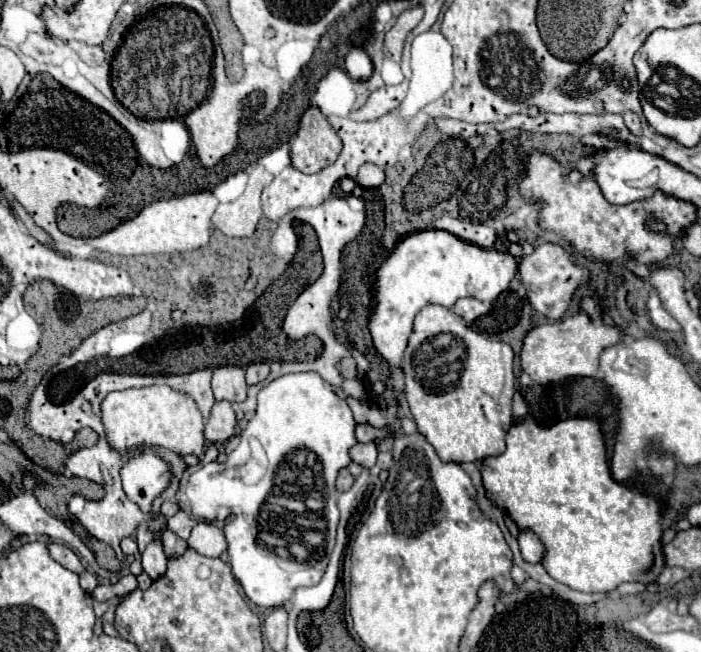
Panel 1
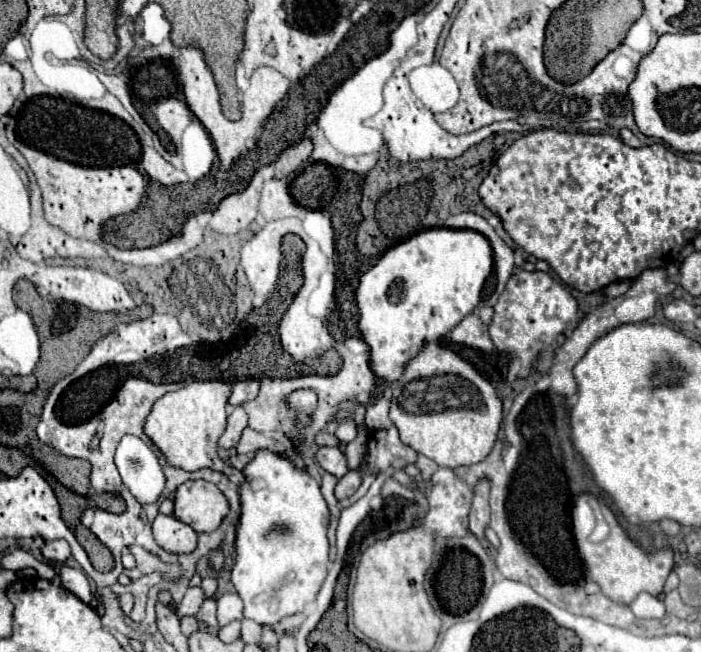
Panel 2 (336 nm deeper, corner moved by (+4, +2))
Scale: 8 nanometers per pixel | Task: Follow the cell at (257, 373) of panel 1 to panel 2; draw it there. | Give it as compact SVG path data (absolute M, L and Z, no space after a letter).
M247 378L247 380L241 380L241 382L233 384L233 394L231 394L229 402L231 404L243 404L243 402L255 398L257 394L259 394L259 380Z

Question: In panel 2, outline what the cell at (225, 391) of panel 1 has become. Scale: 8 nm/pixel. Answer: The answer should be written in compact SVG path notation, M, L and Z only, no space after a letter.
M193 380L183 388L159 398L147 416L145 432L167 456L167 462L183 470L223 470L223 460L217 454L217 438L225 430L227 402L231 386L221 380Z

